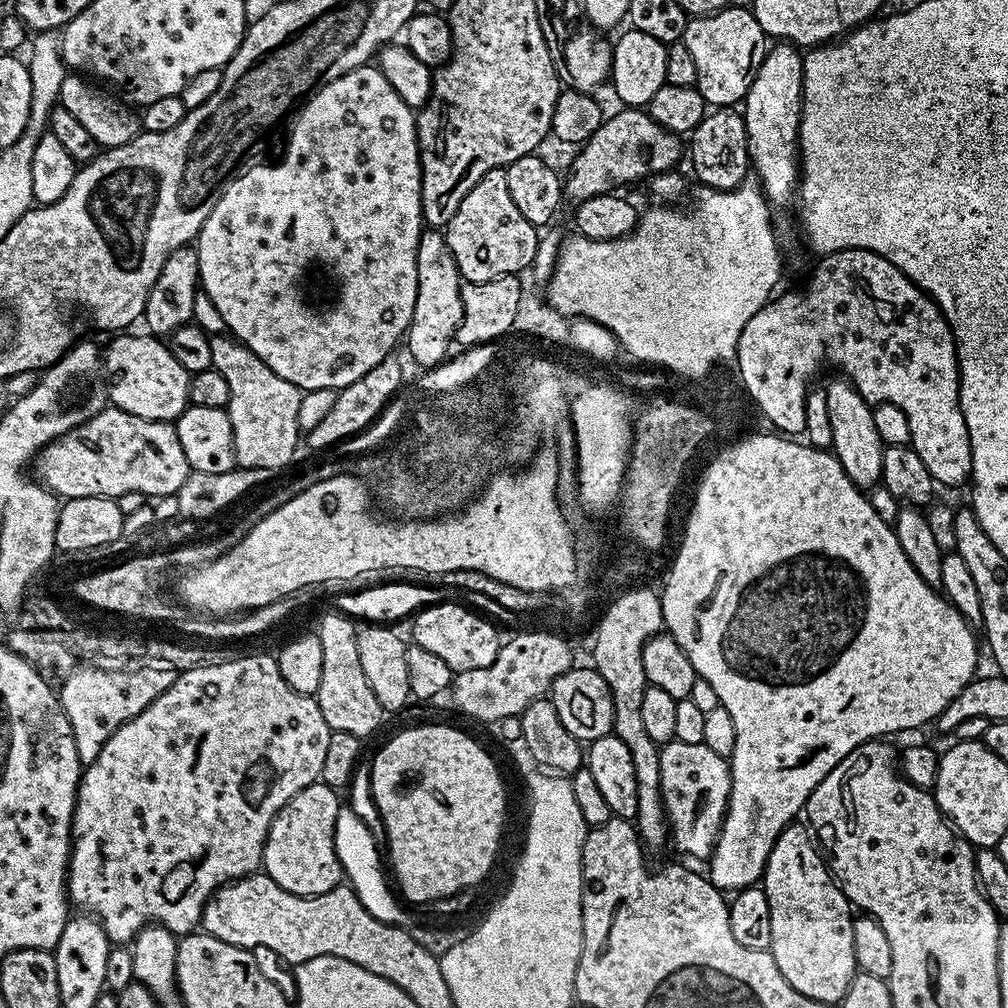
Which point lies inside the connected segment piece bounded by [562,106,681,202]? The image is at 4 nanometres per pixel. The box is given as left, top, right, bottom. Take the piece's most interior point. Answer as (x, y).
(631, 145)

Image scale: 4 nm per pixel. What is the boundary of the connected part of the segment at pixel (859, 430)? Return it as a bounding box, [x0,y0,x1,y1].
[823,379,886,490]

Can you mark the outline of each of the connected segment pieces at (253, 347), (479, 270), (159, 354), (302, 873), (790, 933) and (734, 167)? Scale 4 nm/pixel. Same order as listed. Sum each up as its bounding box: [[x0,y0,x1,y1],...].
[[194,66,422,392],[443,168,540,284],[102,334,190,422],[262,782,342,896],[762,822,858,1006],[690,106,749,192]]

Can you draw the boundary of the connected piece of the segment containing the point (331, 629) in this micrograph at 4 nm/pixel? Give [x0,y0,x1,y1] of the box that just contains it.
[314,610,386,738]

